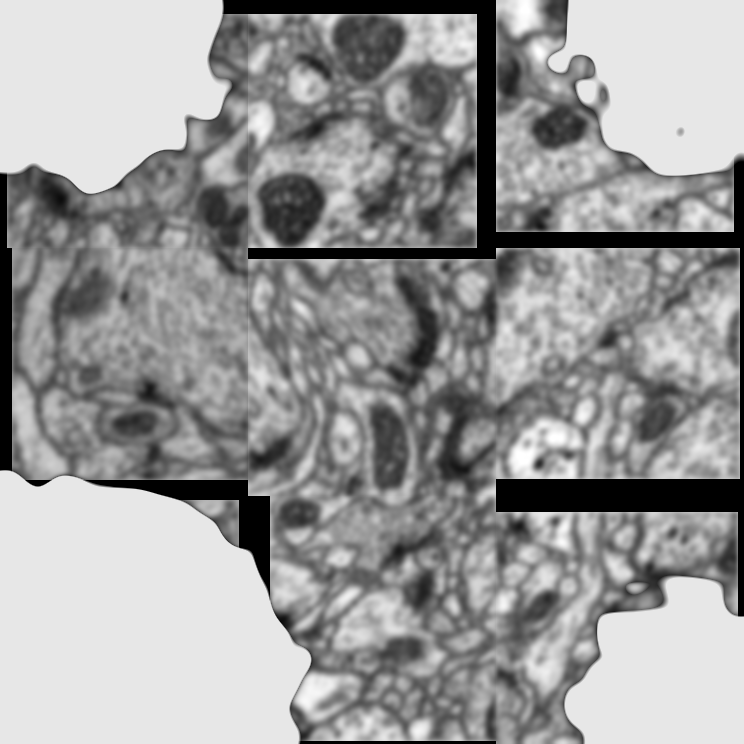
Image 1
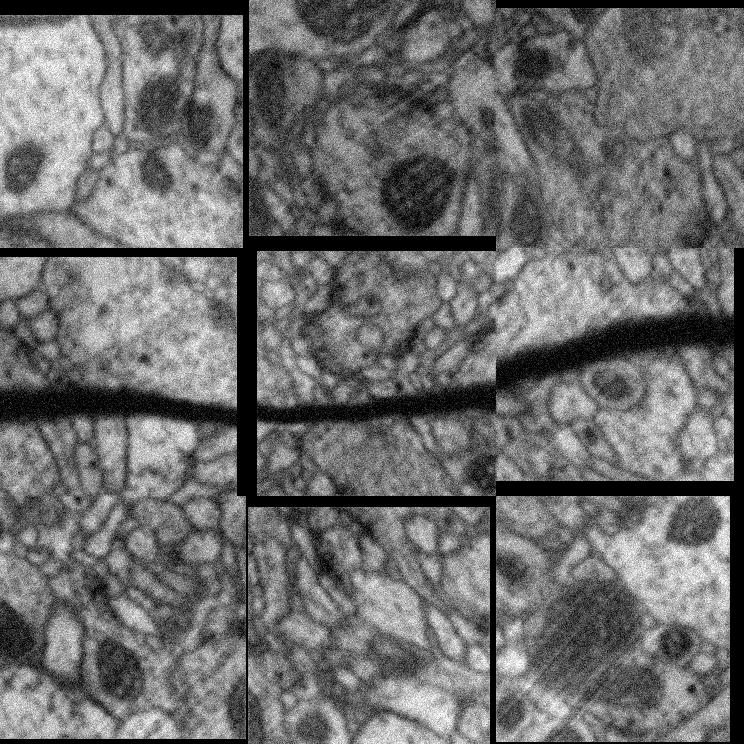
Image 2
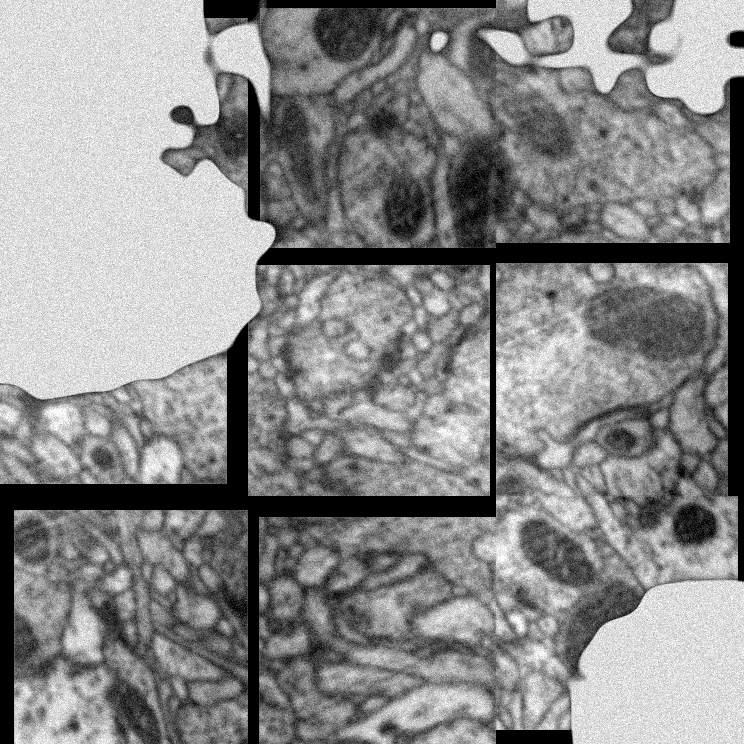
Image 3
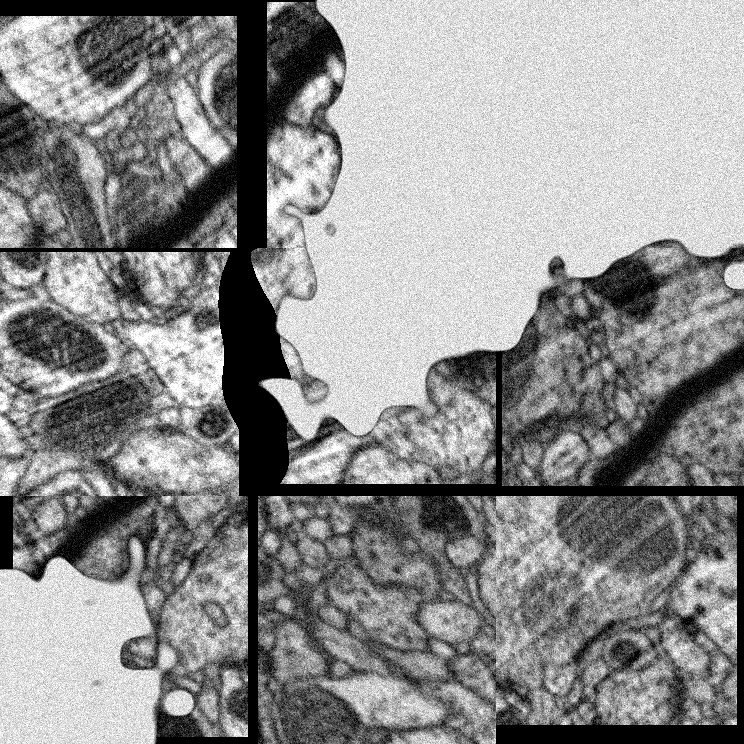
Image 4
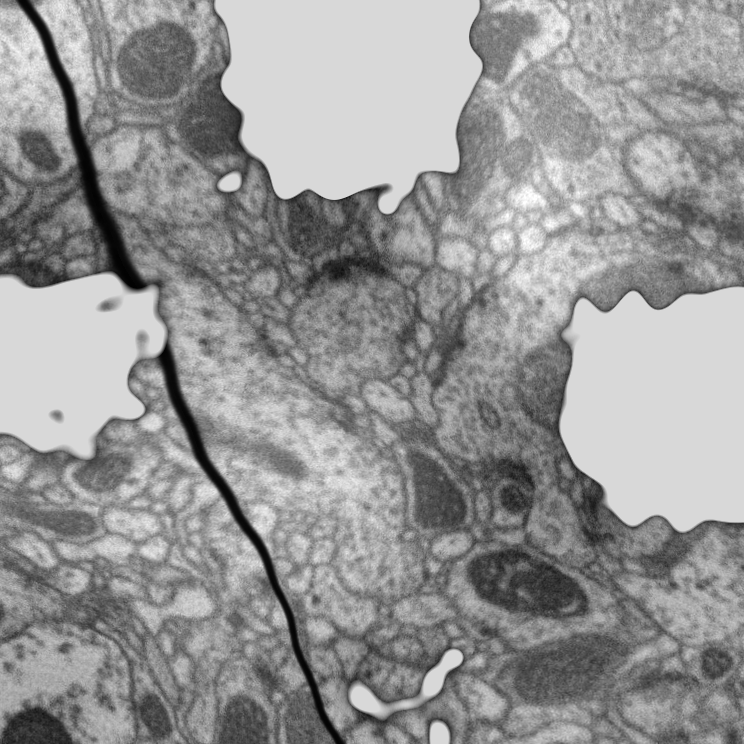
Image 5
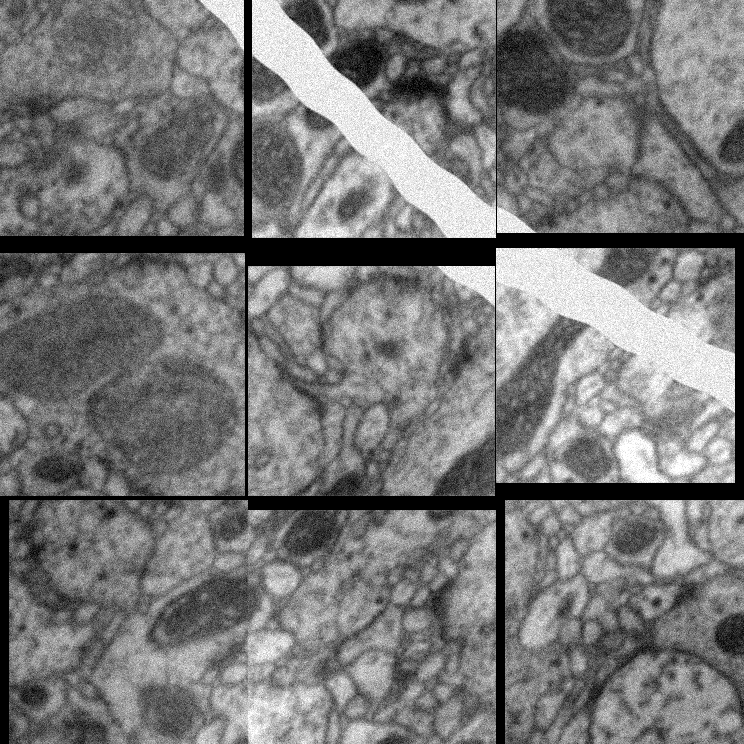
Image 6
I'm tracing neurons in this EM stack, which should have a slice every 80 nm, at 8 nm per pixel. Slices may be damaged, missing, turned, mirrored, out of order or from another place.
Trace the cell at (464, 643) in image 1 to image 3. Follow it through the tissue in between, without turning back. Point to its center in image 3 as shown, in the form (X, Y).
(337, 677)

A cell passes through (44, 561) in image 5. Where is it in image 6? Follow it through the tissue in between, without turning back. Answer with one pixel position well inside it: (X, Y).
(636, 452)

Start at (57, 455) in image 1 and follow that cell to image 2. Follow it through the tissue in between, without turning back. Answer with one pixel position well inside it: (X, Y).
(700, 441)

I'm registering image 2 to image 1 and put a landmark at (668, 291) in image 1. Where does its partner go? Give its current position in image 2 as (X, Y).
(48, 356)

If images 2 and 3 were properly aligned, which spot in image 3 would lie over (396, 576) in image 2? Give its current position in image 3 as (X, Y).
(458, 592)

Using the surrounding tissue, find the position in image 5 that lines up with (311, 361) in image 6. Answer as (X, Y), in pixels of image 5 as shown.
(426, 330)

